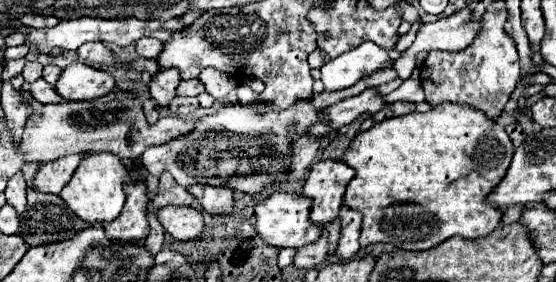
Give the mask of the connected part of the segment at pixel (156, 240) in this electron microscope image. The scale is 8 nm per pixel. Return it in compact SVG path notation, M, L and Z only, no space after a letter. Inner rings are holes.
M148 211L148 223L150 223L150 235L148 235L148 241L146 241L146 251L152 253L152 257L162 249L162 243L164 243L164 227L160 225L158 217L154 211Z

